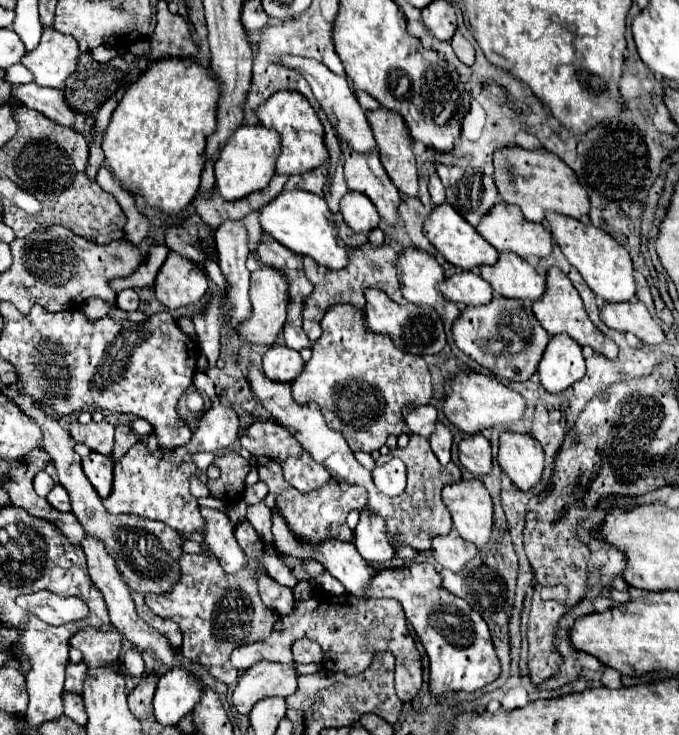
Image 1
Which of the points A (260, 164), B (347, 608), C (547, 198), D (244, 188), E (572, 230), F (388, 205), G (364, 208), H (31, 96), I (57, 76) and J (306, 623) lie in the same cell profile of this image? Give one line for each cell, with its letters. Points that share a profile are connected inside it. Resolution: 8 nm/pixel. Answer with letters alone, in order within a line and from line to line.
A D
B J
C
E
F
G
H
I

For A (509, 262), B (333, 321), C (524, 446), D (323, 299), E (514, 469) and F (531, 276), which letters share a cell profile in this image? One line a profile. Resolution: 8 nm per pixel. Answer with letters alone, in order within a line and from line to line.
A F
B
C E
D

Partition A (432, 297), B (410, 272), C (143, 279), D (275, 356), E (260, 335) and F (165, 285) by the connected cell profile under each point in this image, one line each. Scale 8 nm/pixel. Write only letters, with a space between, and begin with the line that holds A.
A B
C
D
E
F

